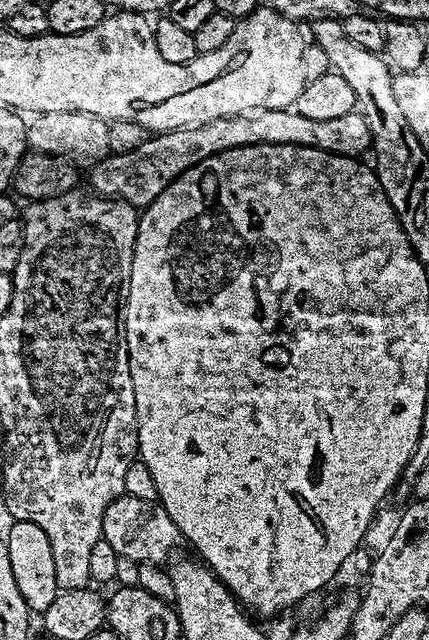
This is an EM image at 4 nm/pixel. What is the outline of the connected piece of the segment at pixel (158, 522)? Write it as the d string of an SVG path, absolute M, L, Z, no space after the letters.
M122 495L106 506L106 514L102 514L103 540L114 546L116 555L121 561L133 560L133 565L169 563L172 551L182 544L178 526L166 514L166 510L158 502Z

